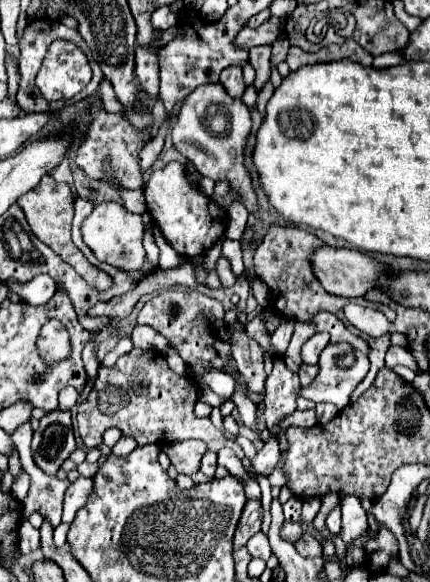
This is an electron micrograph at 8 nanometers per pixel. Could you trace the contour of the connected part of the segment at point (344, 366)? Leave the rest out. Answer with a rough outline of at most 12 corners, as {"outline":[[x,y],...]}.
{"outline":[[345,342],[327,344],[301,396],[341,410],[369,360]]}

